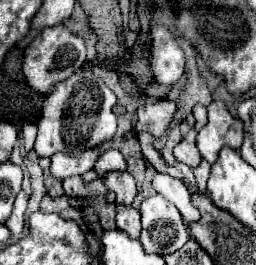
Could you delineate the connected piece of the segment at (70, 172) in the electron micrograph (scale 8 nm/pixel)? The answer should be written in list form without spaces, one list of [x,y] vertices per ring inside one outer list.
[[[92,148],[92,152],[82,152],[80,156],[68,156],[68,154],[56,154],[52,156],[52,176],[58,180],[82,176],[90,172],[100,156],[100,148]]]

